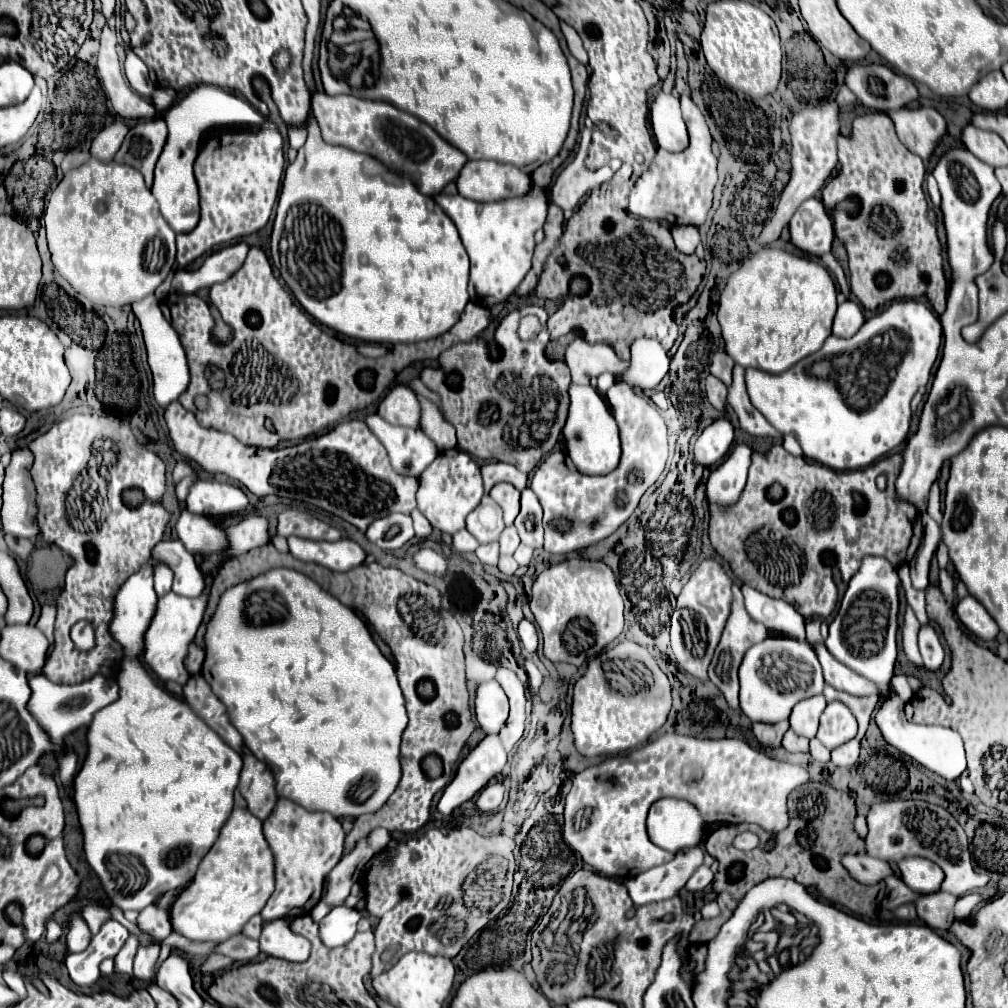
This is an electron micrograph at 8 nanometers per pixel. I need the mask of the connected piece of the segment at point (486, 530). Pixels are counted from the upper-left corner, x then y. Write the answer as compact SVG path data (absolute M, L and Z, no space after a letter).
M488 495L482 497L480 505L468 515L466 529L480 541L480 543L492 543L498 541L504 521L502 521L502 509L498 503L494 503Z

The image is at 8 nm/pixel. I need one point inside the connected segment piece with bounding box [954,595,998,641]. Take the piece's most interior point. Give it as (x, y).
(973, 616)

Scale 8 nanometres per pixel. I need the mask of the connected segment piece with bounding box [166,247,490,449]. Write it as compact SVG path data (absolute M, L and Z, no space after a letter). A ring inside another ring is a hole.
M250 247L244 265L228 281L210 289L210 303L218 315L198 295L170 293L166 297L172 327L180 335L182 347L186 347L190 369L190 385L178 401L194 413L202 427L226 431L244 445L270 449L280 441L306 441L340 423L352 411L366 409L390 385L390 365L394 381L406 365L436 359L456 341L470 343L490 323L490 309L470 301L458 323L444 335L422 343L398 343L386 357L368 359L354 345L328 335L308 317L294 295L274 279L268 257L260 247ZM250 313L260 315L258 327L248 323ZM242 375L256 377L248 377L248 385L242 389ZM266 419L272 421L274 431L266 429Z

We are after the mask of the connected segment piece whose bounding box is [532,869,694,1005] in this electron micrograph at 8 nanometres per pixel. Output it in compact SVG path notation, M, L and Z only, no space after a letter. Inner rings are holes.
M584 869L568 877L564 885L566 891L574 891L576 887L582 887L588 893L594 905L596 919L590 927L586 927L578 947L570 945L568 949L564 945L562 949L560 945L556 945L556 941L552 941L554 933L550 933L550 937L540 933L534 939L532 967L542 993L556 1005L566 1005L586 995L612 999L618 1003L618 997L622 997L622 993L630 993L630 997L638 997L638 1001L642 1001L642 995L654 981L656 969L660 967L662 945L670 937L680 935L682 931L684 931L682 933L684 937L678 945L678 953L680 957L686 955L688 935L694 925L692 915L682 911L680 897L634 907L628 895L628 889L622 883L596 875L592 871L584 871ZM630 909L634 909L634 917L626 917ZM670 913L672 913L672 919L666 921L666 915Z

